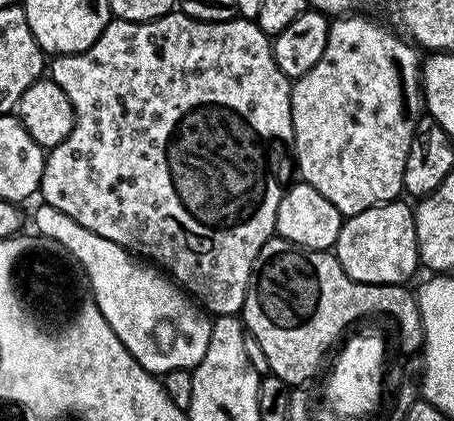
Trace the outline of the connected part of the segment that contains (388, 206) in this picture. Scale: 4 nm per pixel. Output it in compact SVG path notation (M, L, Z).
M405 199L385 201L382 205L367 207L367 211L359 211L342 220L339 239L335 246L335 256L337 262L343 267L343 271L347 271L351 279L372 285L405 285L408 277L419 269L415 219L413 218L414 206L408 203L410 204Z

